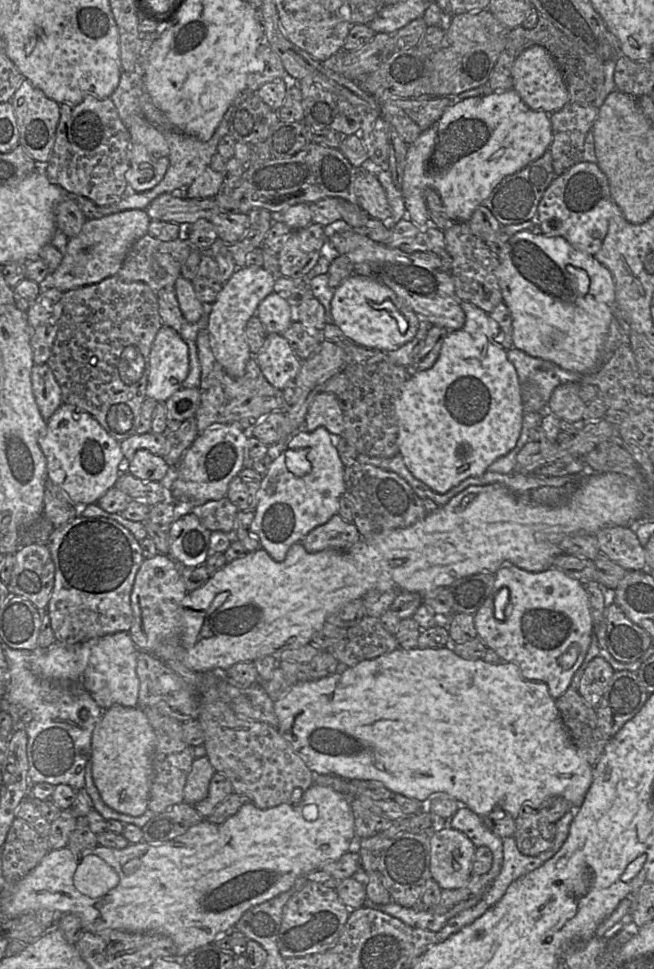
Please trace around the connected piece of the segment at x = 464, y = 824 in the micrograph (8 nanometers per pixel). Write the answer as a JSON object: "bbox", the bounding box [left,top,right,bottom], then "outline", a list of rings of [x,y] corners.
{"bbox":[448,806,502,890],"outline":[[[466,806],[459,807],[457,812],[449,819],[448,826],[464,833],[475,847],[486,846],[491,850],[493,863],[491,869],[486,874],[488,890],[502,867],[502,839],[485,825],[483,817],[477,815]]]}

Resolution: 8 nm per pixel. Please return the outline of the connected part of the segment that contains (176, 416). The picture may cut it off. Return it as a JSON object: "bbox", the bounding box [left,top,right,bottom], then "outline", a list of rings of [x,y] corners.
{"bbox":[165,388,201,432],"outline":[[[180,388],[165,401],[167,408],[167,431],[173,432],[183,421],[196,415],[201,402],[199,388]]]}

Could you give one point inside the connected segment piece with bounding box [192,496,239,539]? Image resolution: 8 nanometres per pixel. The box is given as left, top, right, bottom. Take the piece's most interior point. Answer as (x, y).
(220, 515)

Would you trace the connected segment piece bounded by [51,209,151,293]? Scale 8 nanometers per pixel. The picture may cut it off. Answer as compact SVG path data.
M145 209L122 210L100 218L87 219L80 233L69 239L62 262L51 273L52 287L64 293L117 275L133 244L148 233L150 221Z

